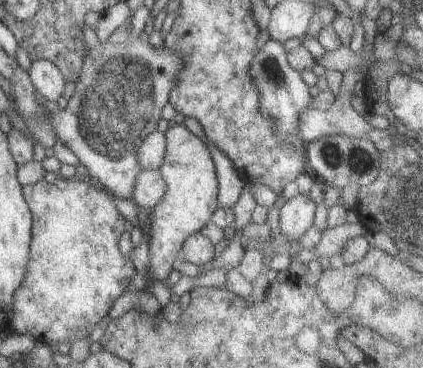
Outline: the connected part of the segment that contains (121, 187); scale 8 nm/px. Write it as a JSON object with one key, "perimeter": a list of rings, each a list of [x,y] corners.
{"perimeter":[[[83,39],[83,48],[86,48],[84,64],[75,80],[73,95],[64,108],[54,113],[46,110],[44,116],[48,116],[54,138],[78,158],[79,164],[86,168],[88,177],[95,178],[113,197],[129,199],[141,169],[135,150],[138,150],[142,139],[155,129],[157,120],[160,119],[160,110],[168,102],[170,88],[176,82],[176,74],[181,72],[182,61],[168,48],[164,48],[164,45],[152,48],[150,43],[139,40],[116,44],[106,40],[88,46]]]}

